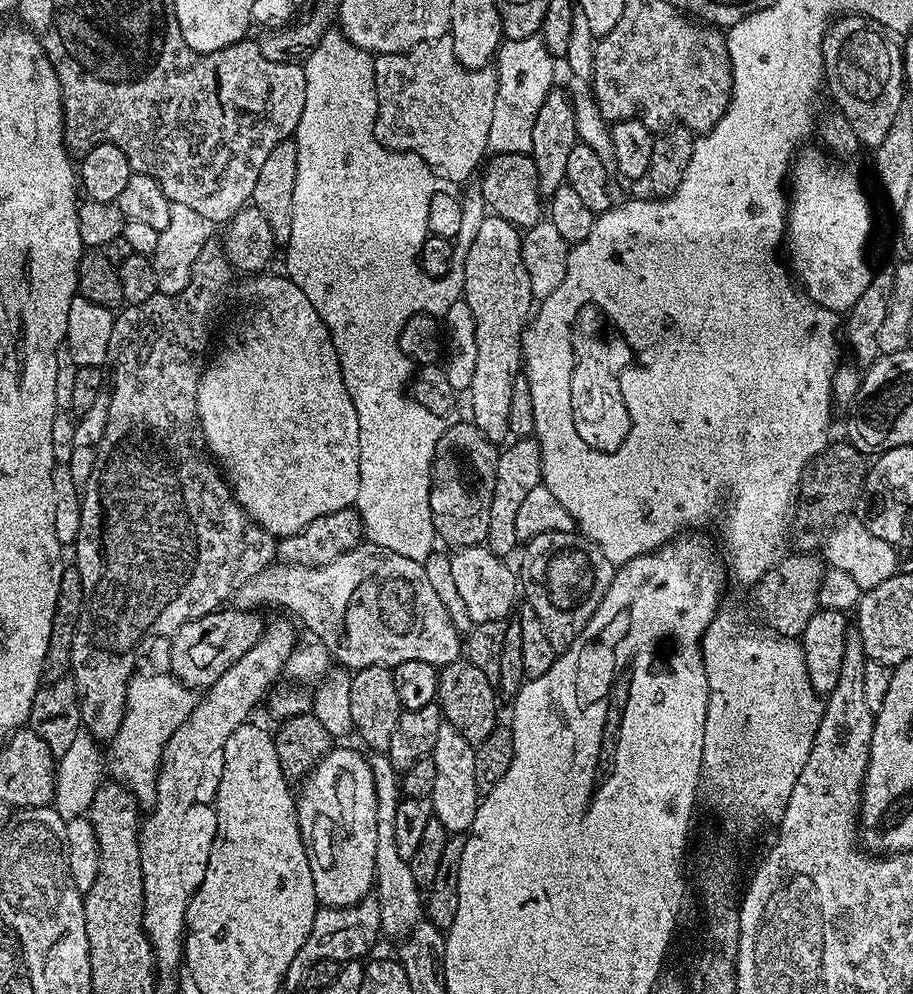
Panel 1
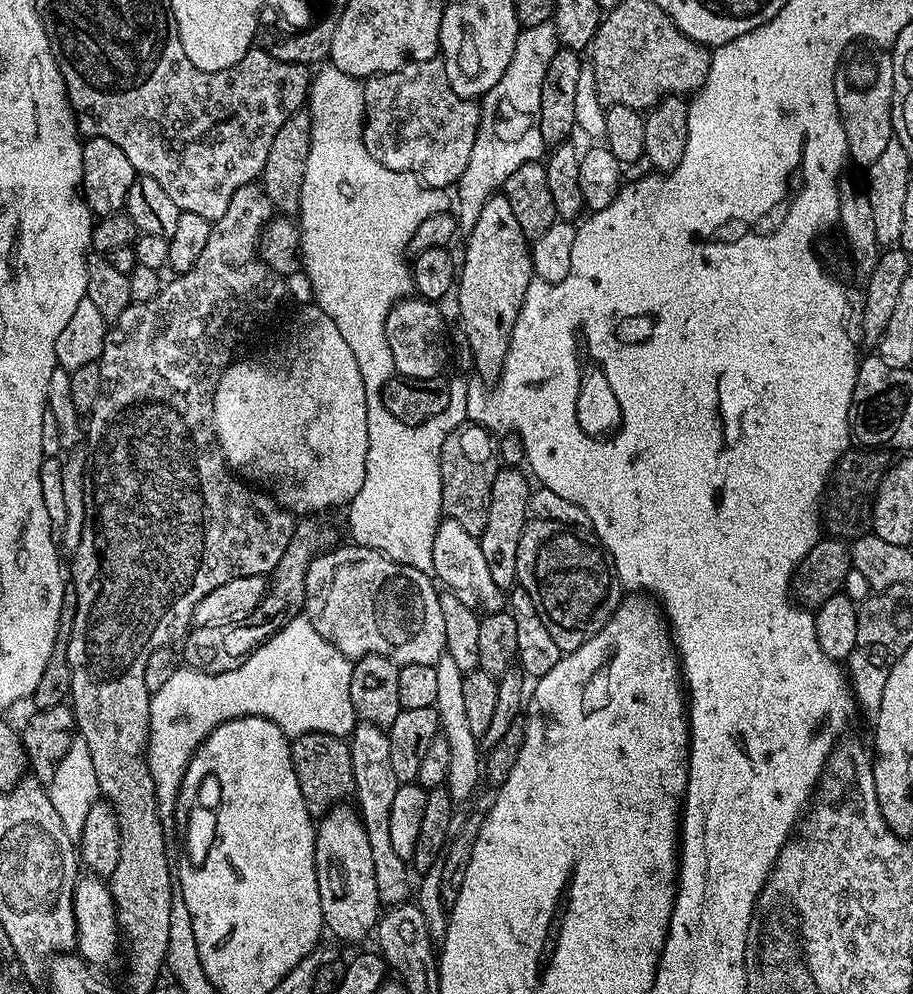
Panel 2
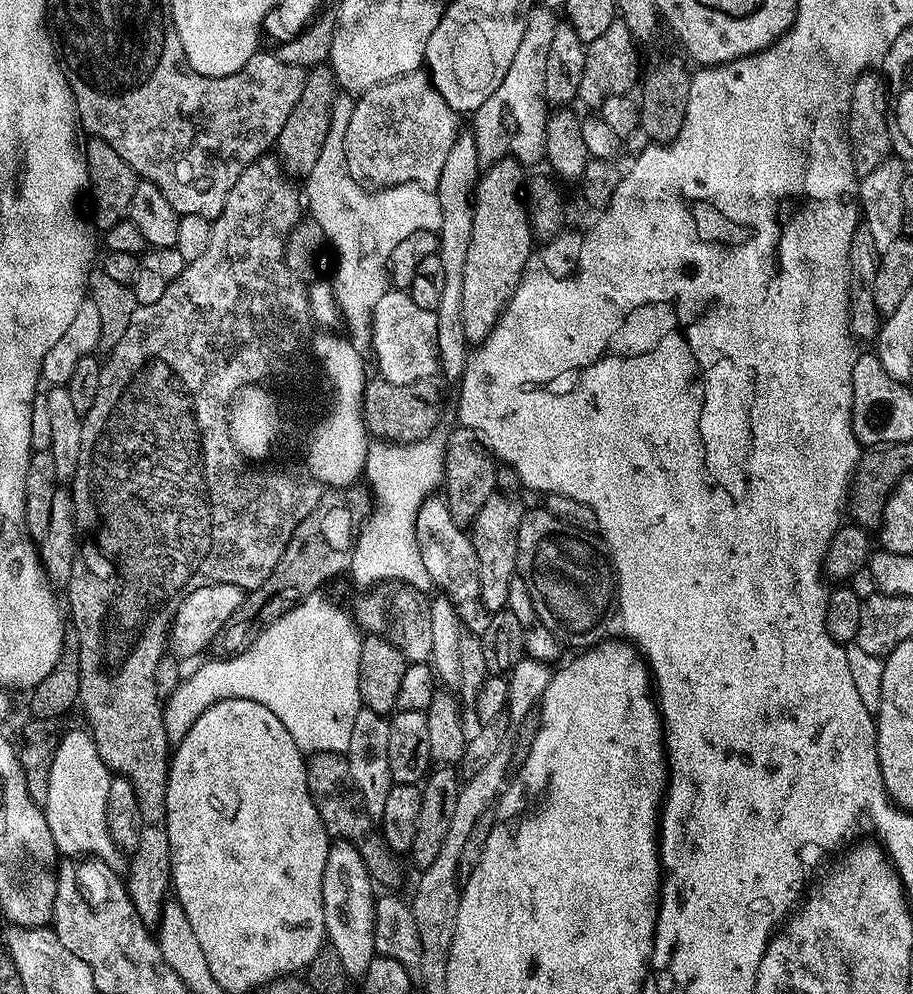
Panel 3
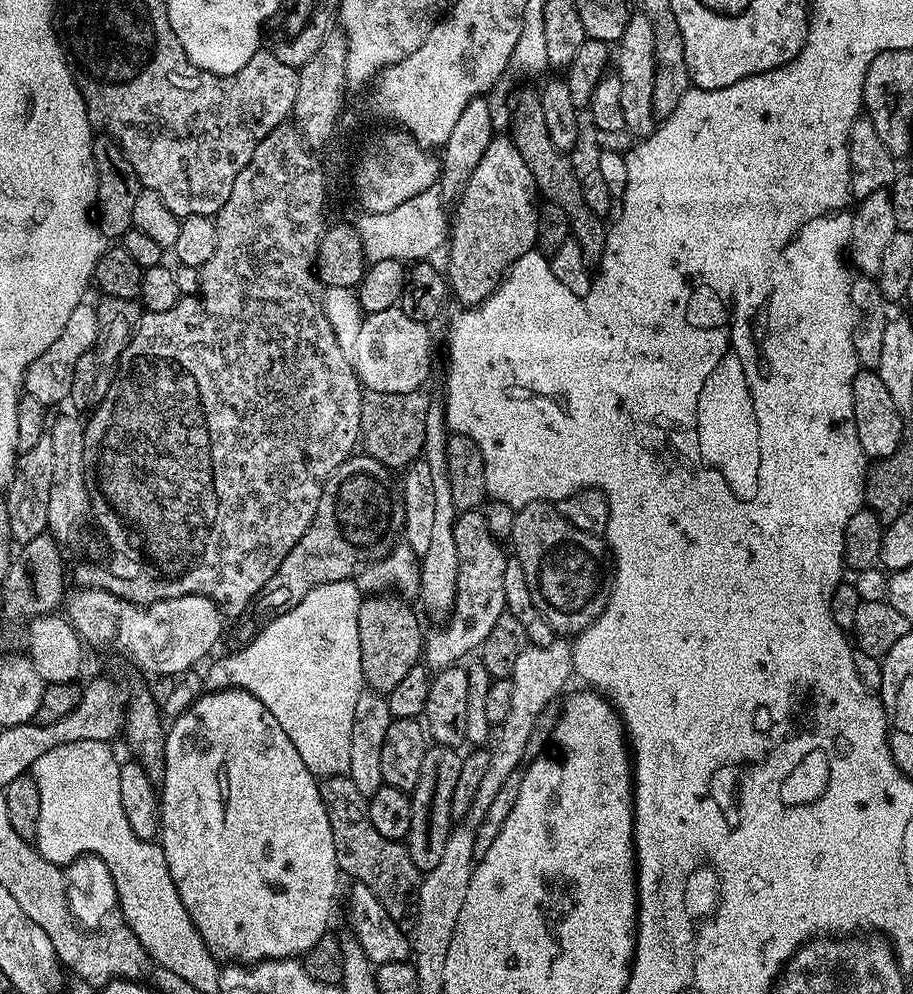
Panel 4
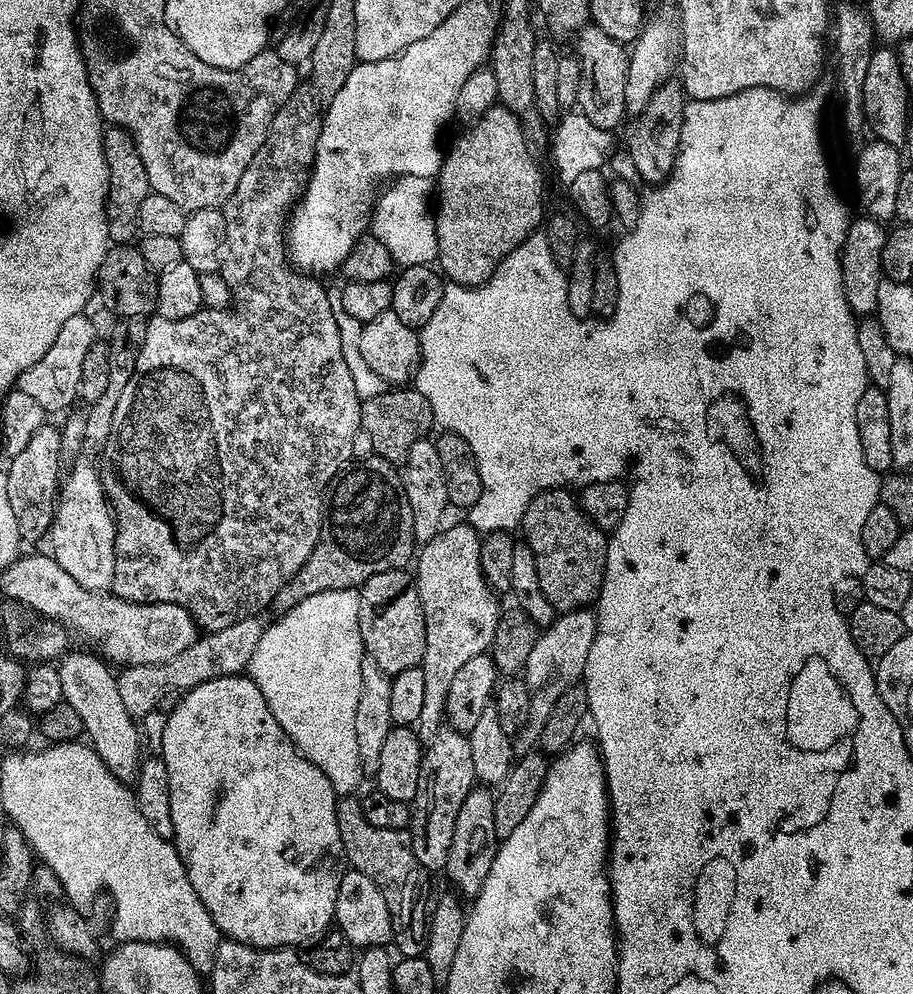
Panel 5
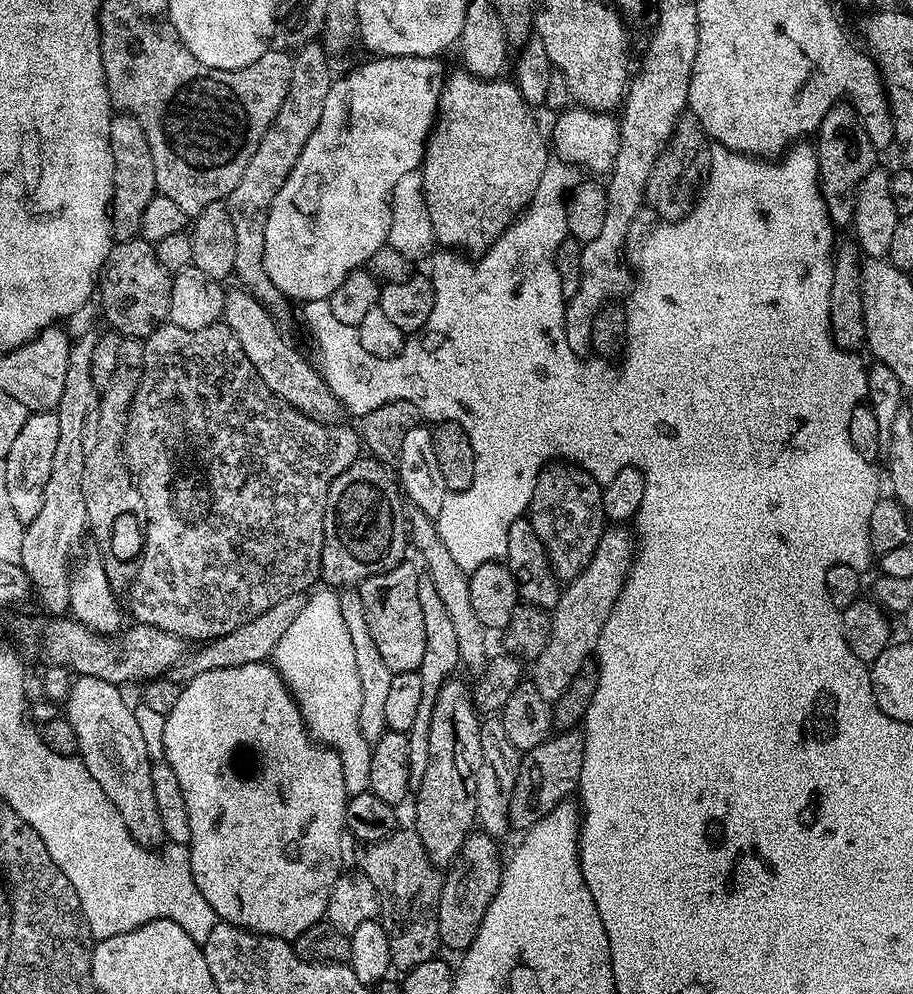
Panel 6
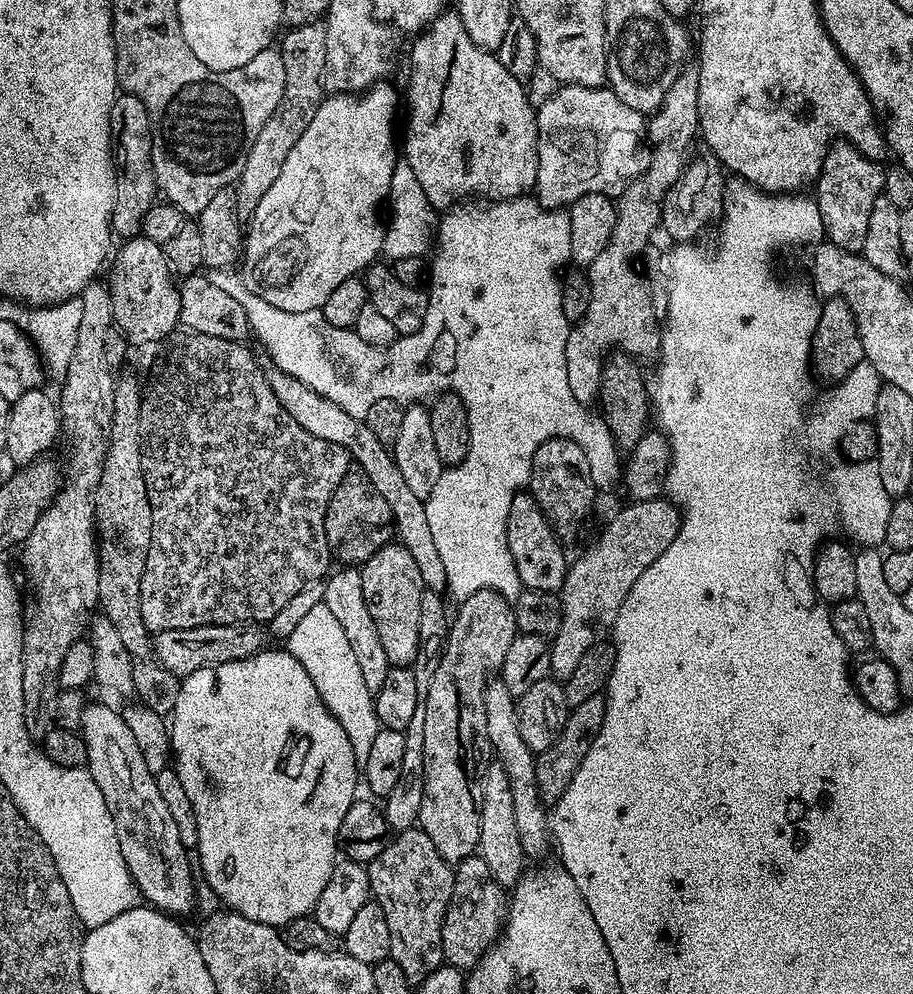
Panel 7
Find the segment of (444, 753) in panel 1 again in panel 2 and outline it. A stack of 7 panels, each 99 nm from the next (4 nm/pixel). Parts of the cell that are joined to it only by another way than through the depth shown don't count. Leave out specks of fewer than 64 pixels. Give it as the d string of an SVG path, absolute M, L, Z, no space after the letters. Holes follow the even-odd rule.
M448 653L440 656L435 663L437 675L437 697L433 704L439 716L440 732L449 743L450 761L447 770L447 782L445 787L452 796L453 801L460 802L471 796L477 782L482 776L482 756L478 737L473 734L467 720L466 705L463 701L462 682L465 675L455 665L454 658Z

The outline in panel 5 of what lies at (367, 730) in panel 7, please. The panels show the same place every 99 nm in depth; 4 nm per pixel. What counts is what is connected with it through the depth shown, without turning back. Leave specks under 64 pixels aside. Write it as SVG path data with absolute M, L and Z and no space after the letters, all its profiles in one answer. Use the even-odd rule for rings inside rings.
M356 588L328 589L325 592L303 598L289 612L277 615L275 617L277 620L273 624L271 621L265 627L264 634L258 642L246 669L247 675L252 677L252 681L258 686L258 690L262 690L262 698L266 698L266 702L270 706L270 714L274 714L274 718L278 718L278 726L282 726L282 730L292 739L296 749L314 766L318 766L318 770L322 770L322 774L326 774L326 778L330 778L330 786L336 791L337 797L340 798L359 793L360 783L366 779L366 773L362 766L362 754L358 754L358 734L354 734L354 714L358 714L358 694L362 694L362 662L366 655L362 634L358 626L359 605L360 594Z

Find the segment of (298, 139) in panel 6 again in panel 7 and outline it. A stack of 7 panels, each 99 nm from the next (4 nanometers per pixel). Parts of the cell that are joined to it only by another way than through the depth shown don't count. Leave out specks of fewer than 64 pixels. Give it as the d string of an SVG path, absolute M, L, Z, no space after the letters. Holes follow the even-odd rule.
M323 23L288 28L279 37L278 51L282 58L282 66L286 66L286 90L282 90L282 102L278 102L278 110L274 110L266 126L262 126L262 134L258 134L246 158L246 166L242 166L240 179L234 185L236 209L241 218L251 217L258 202L262 202L262 194L270 190L270 185L278 179L278 174L282 171L286 154L294 150L294 142L302 138L302 130L310 126L318 106L326 98L326 30Z

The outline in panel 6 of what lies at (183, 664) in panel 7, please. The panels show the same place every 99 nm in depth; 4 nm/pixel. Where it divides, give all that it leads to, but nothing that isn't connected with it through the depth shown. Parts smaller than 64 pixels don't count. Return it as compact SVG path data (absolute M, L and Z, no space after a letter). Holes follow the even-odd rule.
M43 615L40 616L18 617L12 624L13 638L30 655L45 660L45 665L53 668L67 668L69 672L76 676L93 676L94 678L102 678L102 682L125 686L124 684L130 683L131 680L147 682L163 677L165 674L171 673L172 669L186 656L186 651L184 652L186 642L182 637L149 624L133 623L132 628L125 627L117 638L116 636L99 636L97 632L90 631L85 624L79 624L74 618L45 618Z

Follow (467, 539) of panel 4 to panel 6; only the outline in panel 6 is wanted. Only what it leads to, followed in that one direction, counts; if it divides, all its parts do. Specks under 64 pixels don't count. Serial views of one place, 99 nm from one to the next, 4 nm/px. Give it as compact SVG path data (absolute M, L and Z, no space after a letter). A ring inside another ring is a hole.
M428 578L420 581L420 601L422 602L422 618L426 622L426 654L422 654L420 677L422 678L422 702L418 706L418 715L414 726L408 731L410 746L410 785L418 786L422 782L422 774L426 774L426 762L430 750L430 718L434 714L434 706L442 686L453 675L452 672L460 664L457 635L454 634L450 614L442 604L438 591Z

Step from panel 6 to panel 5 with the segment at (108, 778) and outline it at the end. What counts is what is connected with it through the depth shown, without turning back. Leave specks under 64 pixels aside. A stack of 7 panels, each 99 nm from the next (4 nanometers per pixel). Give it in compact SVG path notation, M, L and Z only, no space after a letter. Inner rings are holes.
M72 650L60 657L58 667L63 703L72 706L86 722L87 743L108 767L109 777L135 781L142 759L137 721L126 710L124 699L116 686L116 676L108 670L109 665L99 655L91 655Z

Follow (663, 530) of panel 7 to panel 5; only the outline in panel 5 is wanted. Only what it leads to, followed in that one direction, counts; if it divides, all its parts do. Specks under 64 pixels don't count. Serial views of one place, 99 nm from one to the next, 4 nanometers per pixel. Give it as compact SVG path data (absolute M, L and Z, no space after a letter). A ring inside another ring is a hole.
M588 608L557 615L554 623L537 635L534 650L530 650L530 658L526 658L522 673L523 682L530 690L530 714L514 737L517 753L531 752L537 747L542 726L546 726L546 718L550 718L550 710L554 710L554 702L558 702L558 698L562 698L562 694L583 677L595 637L596 613Z

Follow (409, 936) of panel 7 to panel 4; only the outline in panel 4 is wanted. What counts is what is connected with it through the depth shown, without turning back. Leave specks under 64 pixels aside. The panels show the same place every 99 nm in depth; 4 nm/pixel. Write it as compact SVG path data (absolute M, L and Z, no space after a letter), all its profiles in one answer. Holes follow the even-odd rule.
M326 776L319 781L322 802L330 818L330 834L334 834L334 850L341 873L357 884L364 884L386 906L386 910L398 922L411 917L416 903L416 893L420 891L422 874L410 859L407 847L399 840L382 838L374 830L368 813L368 797L354 786L352 779L343 776Z

